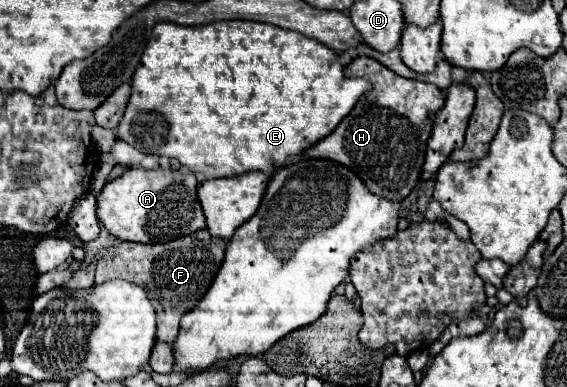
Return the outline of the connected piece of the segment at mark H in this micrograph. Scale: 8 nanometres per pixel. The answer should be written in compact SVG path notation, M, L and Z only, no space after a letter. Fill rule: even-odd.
M368 56L354 58L344 68L344 76L366 78L372 84L370 94L364 94L352 112L336 126L336 130L308 148L302 158L332 160L342 164L350 168L372 194L400 202L420 180L426 142L432 130L430 116L444 106L444 94L438 86L402 78Z

